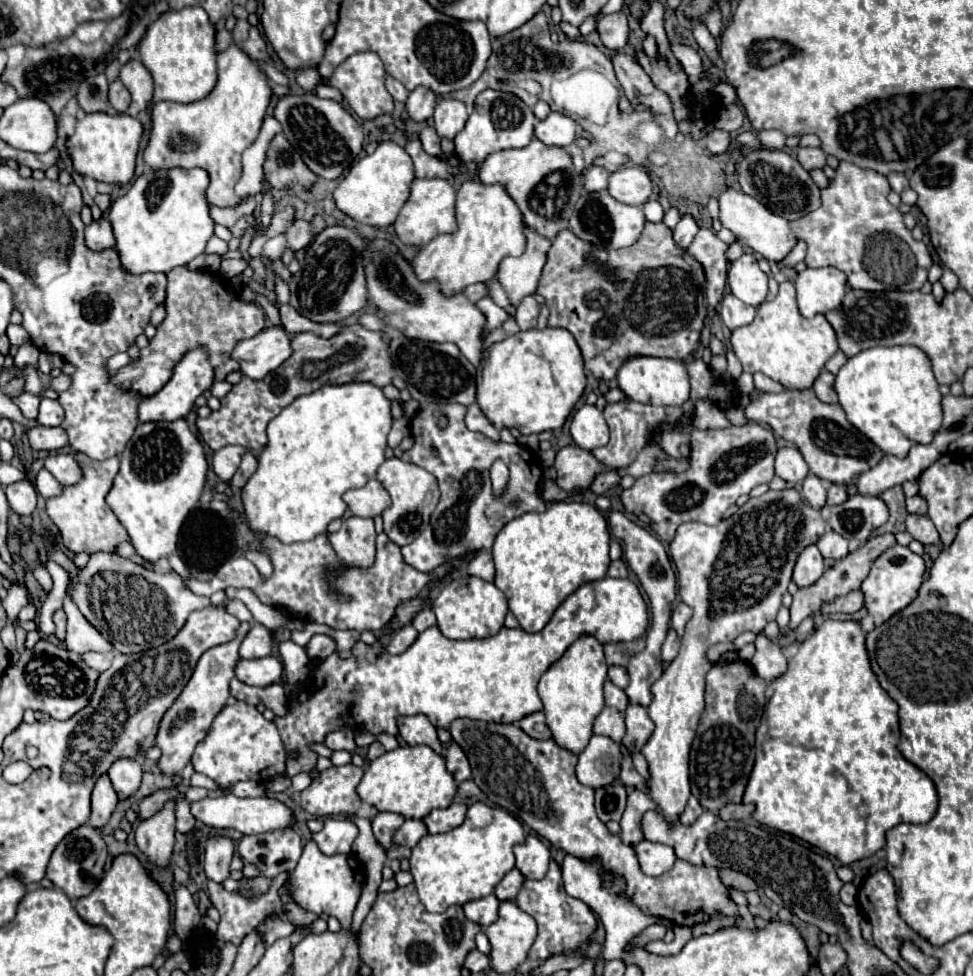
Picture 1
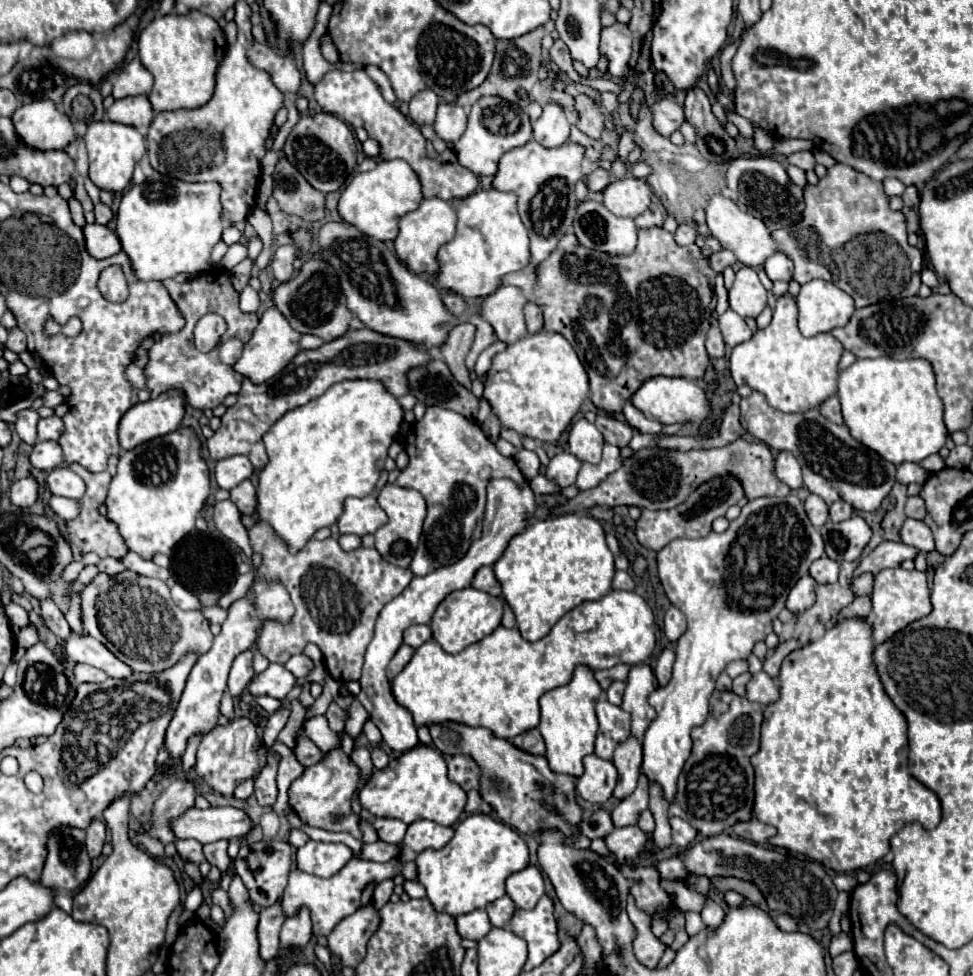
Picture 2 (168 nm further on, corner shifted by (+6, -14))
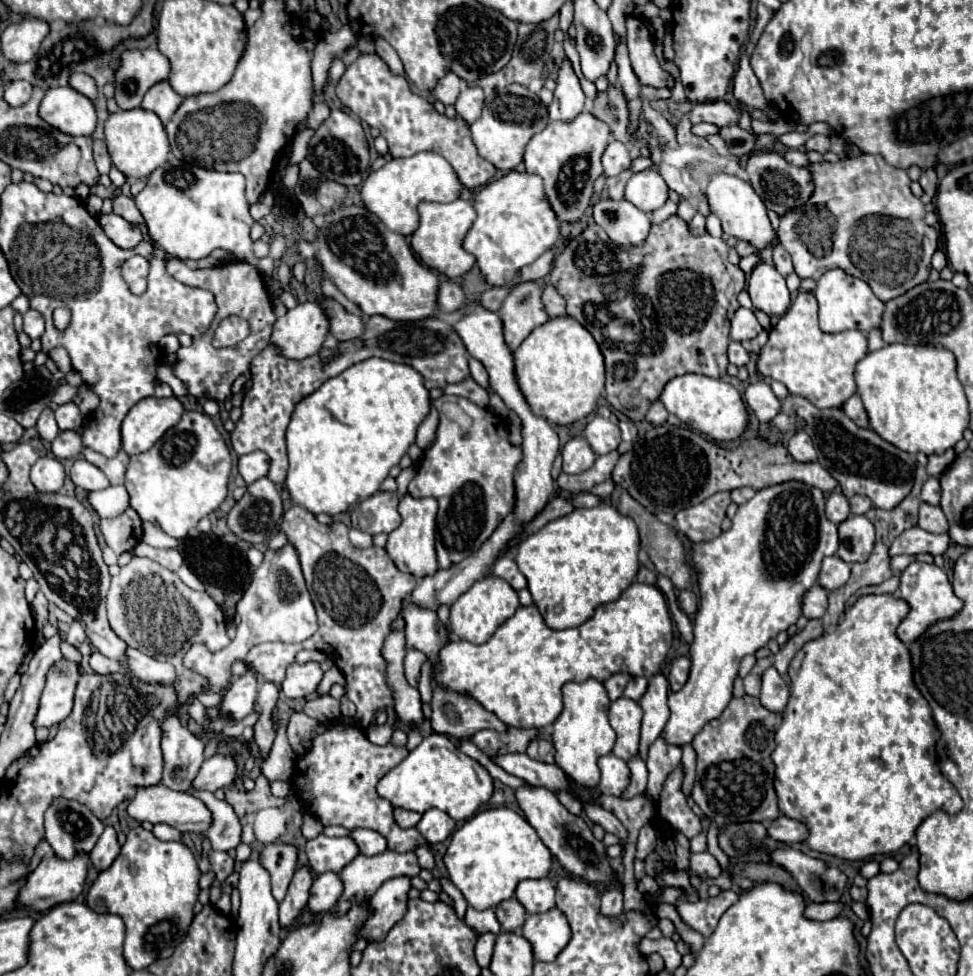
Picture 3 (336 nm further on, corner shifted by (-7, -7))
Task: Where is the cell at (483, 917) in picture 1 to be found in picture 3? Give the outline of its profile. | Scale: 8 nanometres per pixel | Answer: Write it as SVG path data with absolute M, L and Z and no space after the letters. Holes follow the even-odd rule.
M468 907L466 911L466 925L480 931L480 933L494 933L498 935L500 933L500 923L496 919L496 913L494 909L484 909L484 911L478 911L474 907Z

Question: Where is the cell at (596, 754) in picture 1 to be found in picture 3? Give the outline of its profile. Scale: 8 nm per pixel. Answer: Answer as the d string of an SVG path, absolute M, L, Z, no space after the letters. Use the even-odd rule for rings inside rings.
M608 753L598 759L598 765L602 771L598 791L608 793L608 795L622 795L622 791L630 783L630 769L628 769L626 761L616 757L614 753Z

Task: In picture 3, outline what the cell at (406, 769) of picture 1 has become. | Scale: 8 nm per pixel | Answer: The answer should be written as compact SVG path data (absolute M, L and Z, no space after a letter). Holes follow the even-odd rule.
M428 735L414 751L408 753L394 769L390 769L378 783L378 795L390 801L394 807L402 807L416 813L426 813L436 807L448 813L454 821L470 819L476 809L486 803L494 791L488 771L466 753L462 753L446 735Z

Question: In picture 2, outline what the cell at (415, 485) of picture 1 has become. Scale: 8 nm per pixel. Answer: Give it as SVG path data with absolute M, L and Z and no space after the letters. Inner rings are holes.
M387 484L381 490L381 494L377 496L377 502L385 510L385 514L389 516L389 522L375 532L375 548L383 556L383 560L387 560L389 564L409 568L409 564L413 560L413 552L419 544L423 520L425 520L425 514L427 514L427 504L417 490L401 488L397 484Z

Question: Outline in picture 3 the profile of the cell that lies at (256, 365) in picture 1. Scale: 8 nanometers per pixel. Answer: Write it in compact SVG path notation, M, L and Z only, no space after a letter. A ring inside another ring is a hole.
M304 301L276 319L270 343L278 347L280 355L286 359L306 359L322 347L328 327L326 315L318 309L318 303Z

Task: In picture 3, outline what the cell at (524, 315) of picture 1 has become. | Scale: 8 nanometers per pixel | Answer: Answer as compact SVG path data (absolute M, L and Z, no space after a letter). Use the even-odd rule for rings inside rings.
M546 285L544 287L544 293L542 293L542 303L546 307L546 313L548 317L564 317L566 315L566 309L564 309L564 301L562 297L558 295L558 291L552 287L552 285Z

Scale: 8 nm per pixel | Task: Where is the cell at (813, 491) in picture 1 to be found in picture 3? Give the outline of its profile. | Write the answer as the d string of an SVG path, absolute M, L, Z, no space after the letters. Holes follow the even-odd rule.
M832 491L826 497L826 517L832 523L842 523L846 517L850 515L850 507L848 507L848 499L842 493Z

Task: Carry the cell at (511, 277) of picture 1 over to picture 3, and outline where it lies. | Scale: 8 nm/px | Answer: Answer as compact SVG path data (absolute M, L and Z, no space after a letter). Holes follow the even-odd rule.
M524 281L510 289L508 297L498 309L504 323L504 339L512 351L530 335L532 329L548 321L540 295L542 287L538 283Z

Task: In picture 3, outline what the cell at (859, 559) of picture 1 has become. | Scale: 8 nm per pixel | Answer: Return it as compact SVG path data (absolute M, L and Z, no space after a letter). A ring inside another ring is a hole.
M920 527L906 529L900 533L894 543L890 545L888 555L920 555L920 553L930 553L930 555L942 555L948 549L948 535L934 535L928 533Z

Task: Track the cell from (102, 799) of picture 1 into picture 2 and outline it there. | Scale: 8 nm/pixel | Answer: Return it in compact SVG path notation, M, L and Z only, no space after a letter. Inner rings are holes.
M93 820L87 828L87 852L89 858L97 858L105 844L105 824L101 820Z

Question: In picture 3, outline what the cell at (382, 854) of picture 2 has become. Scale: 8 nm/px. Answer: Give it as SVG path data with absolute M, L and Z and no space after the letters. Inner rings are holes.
M356 829L350 833L350 837L358 843L360 853L364 853L364 855L378 855L388 849L386 839L372 829Z

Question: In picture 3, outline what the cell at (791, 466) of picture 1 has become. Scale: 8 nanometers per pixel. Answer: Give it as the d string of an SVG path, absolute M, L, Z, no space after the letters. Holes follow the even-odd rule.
M798 431L790 441L788 441L788 453L794 457L798 463L812 463L816 461L816 449L810 437L804 431Z

